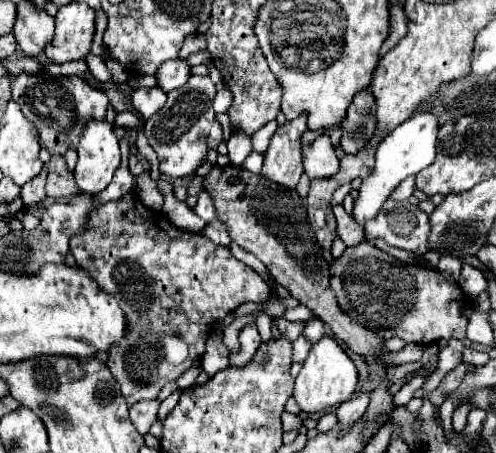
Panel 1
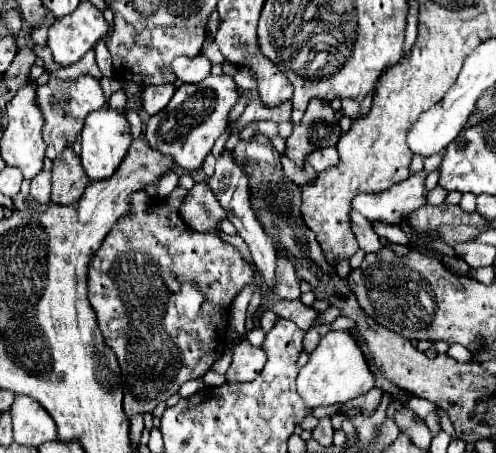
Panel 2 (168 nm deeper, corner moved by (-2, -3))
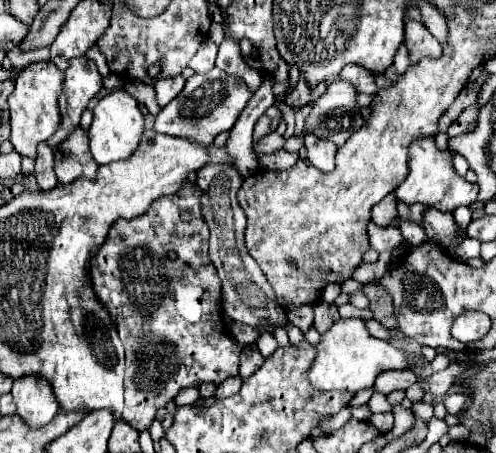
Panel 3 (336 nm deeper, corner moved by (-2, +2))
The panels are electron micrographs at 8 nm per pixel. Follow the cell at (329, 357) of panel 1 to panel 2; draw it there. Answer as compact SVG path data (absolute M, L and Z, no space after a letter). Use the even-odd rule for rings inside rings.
M330 331L310 353L310 361L300 369L296 387L308 407L346 403L374 387L374 375L356 337L350 331Z

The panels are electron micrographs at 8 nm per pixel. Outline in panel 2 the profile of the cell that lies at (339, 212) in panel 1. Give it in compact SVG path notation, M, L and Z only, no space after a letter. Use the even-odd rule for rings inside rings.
M352 211L352 231L360 243L360 249L366 253L376 253L382 249L380 237L376 235L374 227L370 225L370 221L366 221L366 217L362 217L360 213Z

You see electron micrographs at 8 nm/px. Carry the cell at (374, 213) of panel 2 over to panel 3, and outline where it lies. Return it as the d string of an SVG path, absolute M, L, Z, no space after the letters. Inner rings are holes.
M426 136L414 142L410 148L410 174L404 178L400 188L396 188L396 200L406 204L428 204L442 212L454 212L458 206L468 206L478 196L478 184L468 184L462 176L458 176L452 168L452 156L448 150L440 152L434 144L432 136Z

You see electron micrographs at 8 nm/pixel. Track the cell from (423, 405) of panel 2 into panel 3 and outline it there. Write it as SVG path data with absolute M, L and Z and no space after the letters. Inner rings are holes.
M454 393L447 395L443 400L447 414L454 415L461 411L466 399L467 398L463 393Z

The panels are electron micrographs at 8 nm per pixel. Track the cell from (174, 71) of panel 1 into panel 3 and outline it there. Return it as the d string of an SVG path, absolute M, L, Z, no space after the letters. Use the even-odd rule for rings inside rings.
M206 40L202 42L202 48L198 48L196 56L190 60L190 68L194 72L208 72L214 68L214 60L216 60L216 52L218 52L218 46L212 42L212 40Z

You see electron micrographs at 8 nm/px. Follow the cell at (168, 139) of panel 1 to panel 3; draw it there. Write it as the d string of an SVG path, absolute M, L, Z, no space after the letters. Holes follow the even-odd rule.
M218 68L204 72L204 74L194 74L192 78L186 80L182 92L160 110L160 114L156 116L156 122L154 122L154 130L162 132L162 134L178 136L178 138L194 140L194 144L210 146L218 134L222 134L234 126L238 114L242 112L242 108L246 106L250 96L252 96L252 92L248 90L248 86L244 82L240 82L238 78L226 74Z

